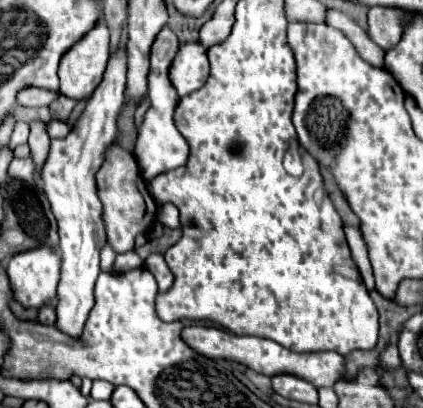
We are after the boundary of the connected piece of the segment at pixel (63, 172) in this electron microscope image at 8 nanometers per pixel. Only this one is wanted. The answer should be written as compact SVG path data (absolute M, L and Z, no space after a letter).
M122 32L118 50L110 56L104 80L86 102L84 112L74 122L66 138L51 139L48 162L42 170L46 198L58 222L58 254L60 254L60 282L58 282L58 328L70 336L80 336L88 312L92 310L94 285L100 274L100 250L106 244L106 228L102 220L102 202L96 194L96 172L104 162L108 146L118 132L116 118L124 104L126 90L126 32Z

